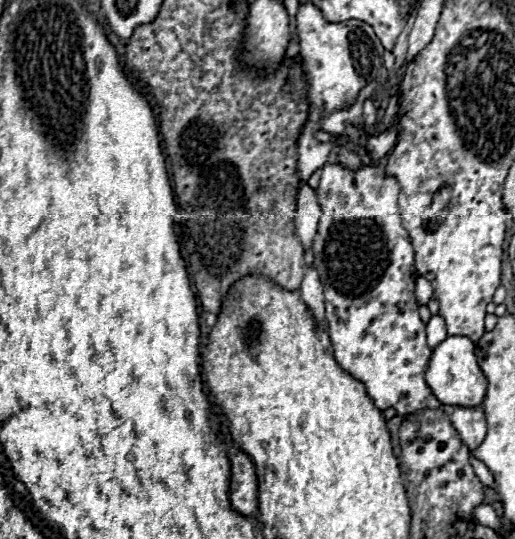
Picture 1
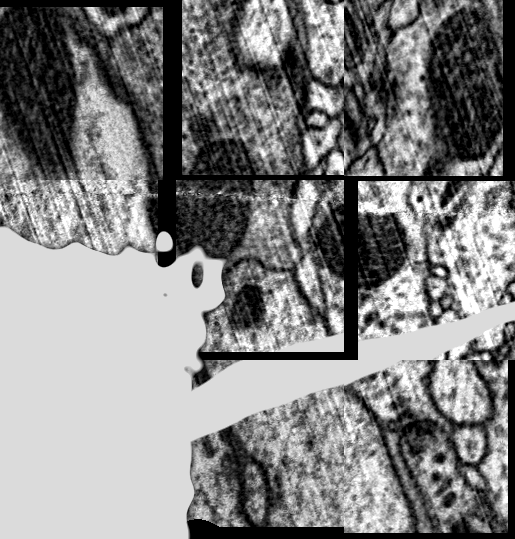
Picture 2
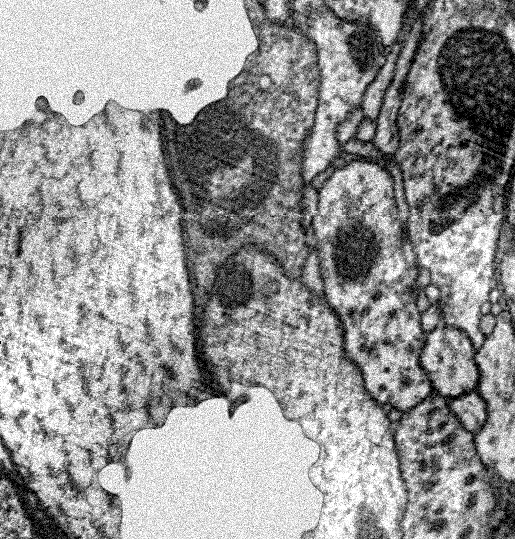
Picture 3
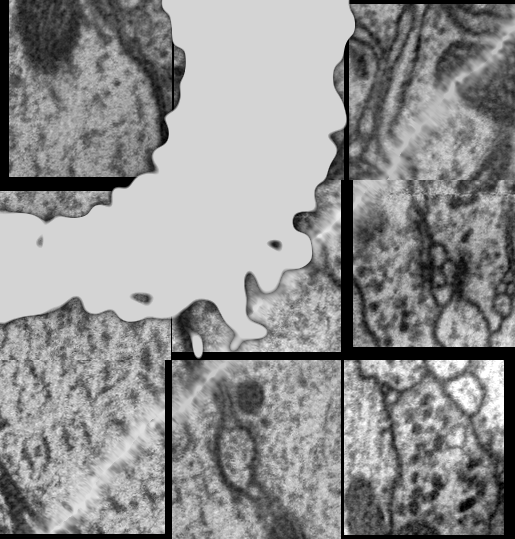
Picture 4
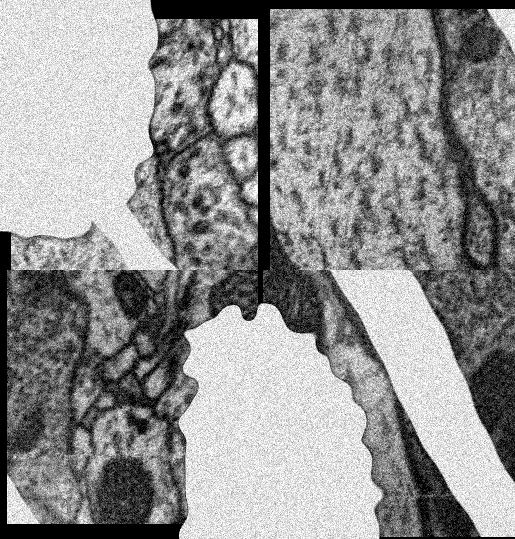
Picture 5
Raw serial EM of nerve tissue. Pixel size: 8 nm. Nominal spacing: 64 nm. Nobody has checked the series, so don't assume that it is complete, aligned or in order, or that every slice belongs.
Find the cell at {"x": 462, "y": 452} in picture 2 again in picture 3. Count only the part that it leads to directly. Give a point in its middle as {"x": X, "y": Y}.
{"x": 470, "y": 408}

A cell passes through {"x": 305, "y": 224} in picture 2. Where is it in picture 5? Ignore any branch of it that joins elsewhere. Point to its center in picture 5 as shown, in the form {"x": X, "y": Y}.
{"x": 82, "y": 445}

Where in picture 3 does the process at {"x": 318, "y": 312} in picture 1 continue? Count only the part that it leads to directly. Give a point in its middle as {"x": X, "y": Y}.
{"x": 312, "y": 279}

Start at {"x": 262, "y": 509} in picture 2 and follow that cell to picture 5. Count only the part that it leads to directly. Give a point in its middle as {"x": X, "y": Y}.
{"x": 480, "y": 241}

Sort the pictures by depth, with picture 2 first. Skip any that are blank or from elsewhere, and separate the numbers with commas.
2, 1, 5, 3, 4

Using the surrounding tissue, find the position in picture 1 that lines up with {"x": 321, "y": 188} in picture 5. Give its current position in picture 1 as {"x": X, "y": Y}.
{"x": 77, "y": 434}

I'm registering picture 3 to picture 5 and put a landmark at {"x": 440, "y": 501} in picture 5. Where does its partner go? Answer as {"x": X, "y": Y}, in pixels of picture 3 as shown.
{"x": 199, "y": 221}

